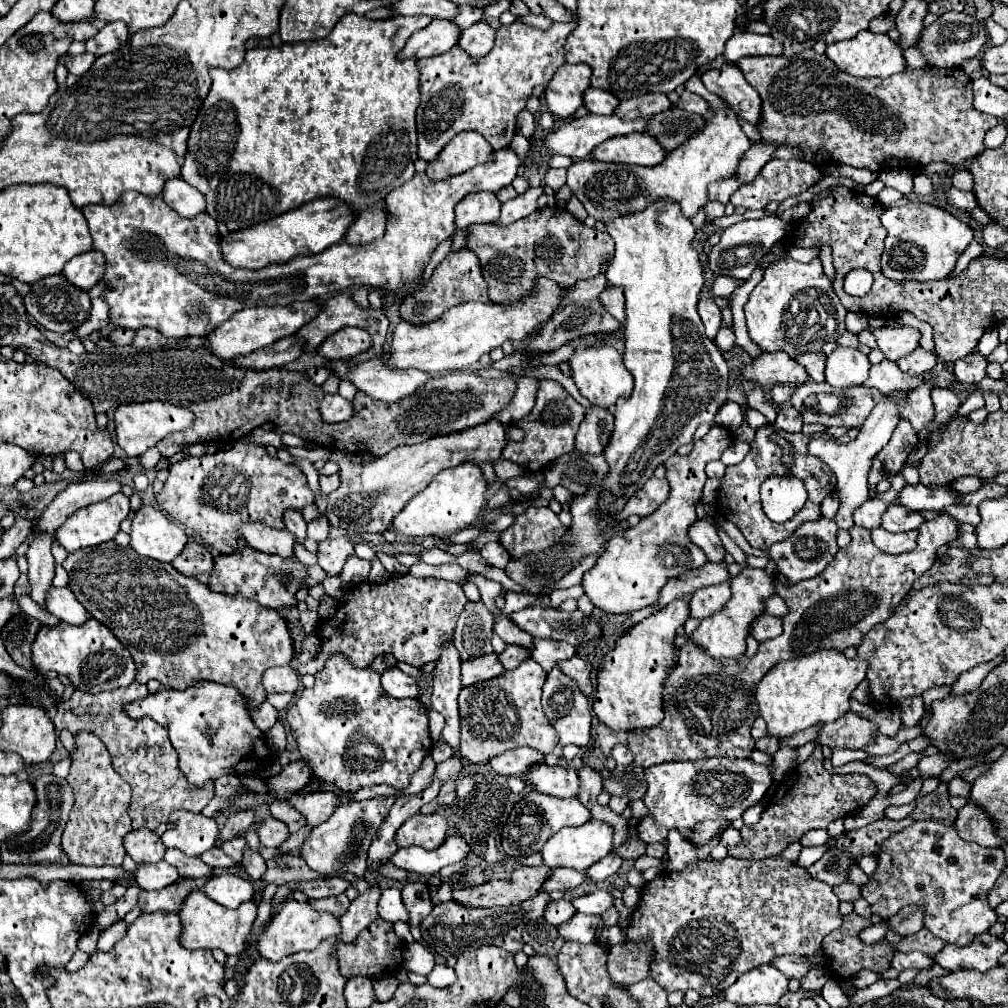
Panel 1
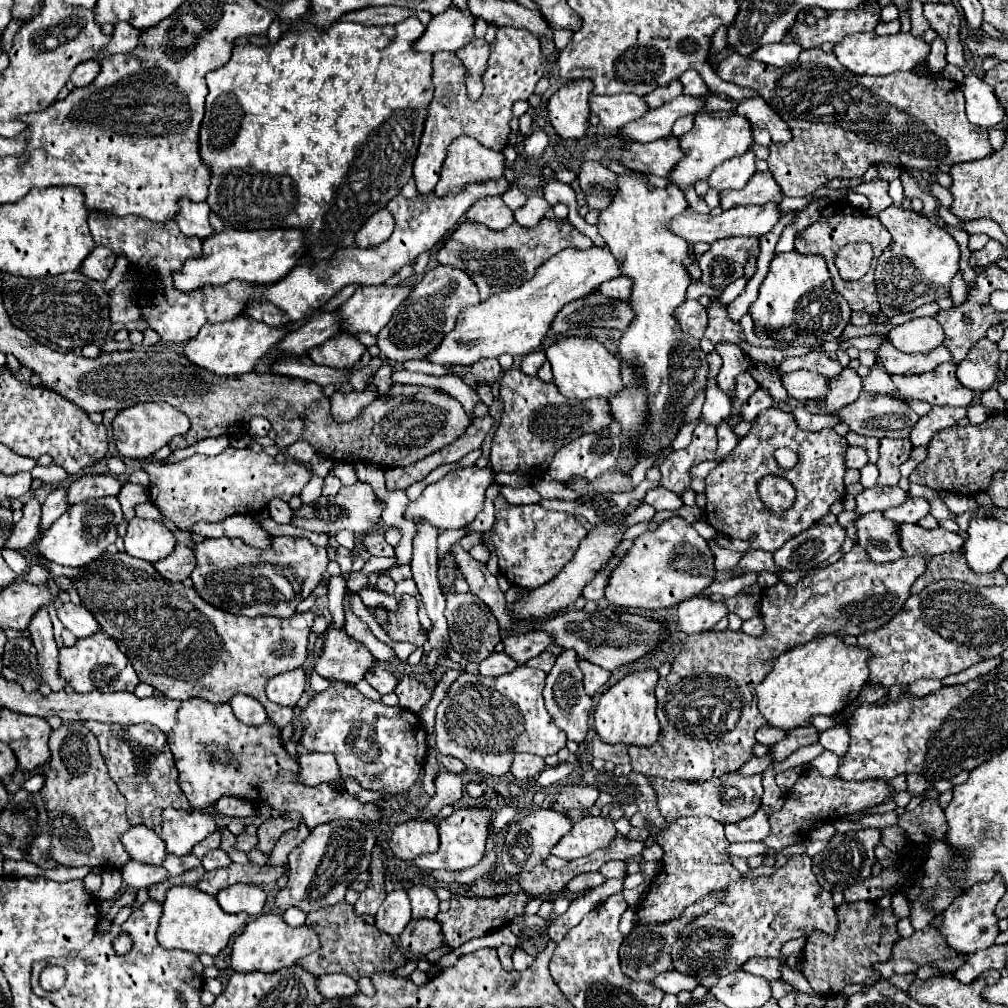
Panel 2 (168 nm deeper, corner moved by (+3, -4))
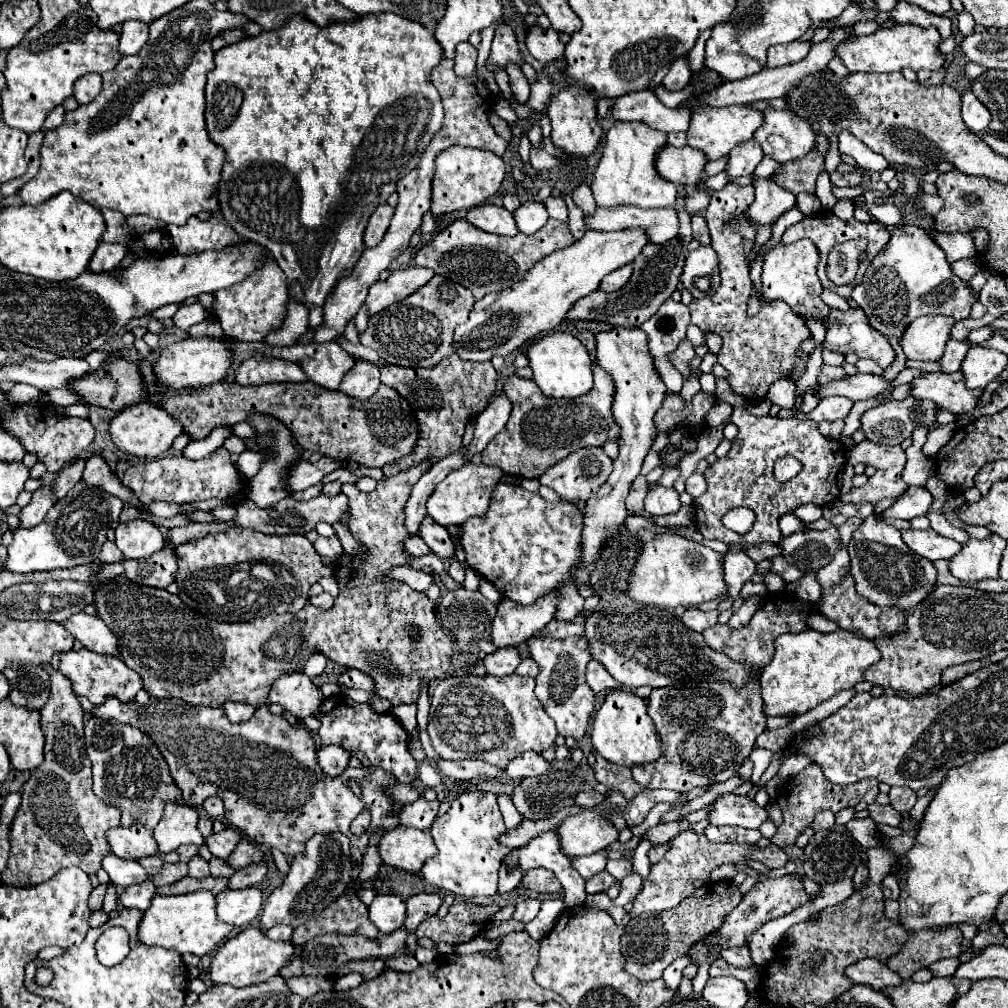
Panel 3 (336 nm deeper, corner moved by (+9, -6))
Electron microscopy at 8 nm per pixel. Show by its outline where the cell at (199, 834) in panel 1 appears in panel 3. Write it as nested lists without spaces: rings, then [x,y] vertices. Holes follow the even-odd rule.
[[[168,802],[164,808],[162,820],[156,824],[154,840],[158,842],[158,852],[174,852],[182,844],[202,846],[204,838],[198,832],[198,812],[186,804]]]

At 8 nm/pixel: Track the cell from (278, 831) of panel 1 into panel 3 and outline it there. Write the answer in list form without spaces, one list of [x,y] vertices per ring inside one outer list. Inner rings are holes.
[[[226,828],[224,832],[218,832],[218,834],[212,834],[206,844],[210,848],[210,852],[218,858],[228,858],[234,848],[238,846],[238,842],[242,840],[242,834],[236,830],[236,828]]]

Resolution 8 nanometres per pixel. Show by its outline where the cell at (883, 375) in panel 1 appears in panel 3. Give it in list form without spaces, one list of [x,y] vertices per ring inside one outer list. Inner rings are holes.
[[[962,372],[952,374],[922,374],[912,380],[910,396],[916,400],[932,400],[938,408],[956,416],[972,412],[982,390],[970,390],[964,384]]]

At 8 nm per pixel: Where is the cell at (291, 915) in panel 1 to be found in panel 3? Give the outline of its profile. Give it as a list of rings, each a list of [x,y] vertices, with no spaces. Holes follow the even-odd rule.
[[[246,928],[238,936],[228,938],[216,952],[210,964],[210,976],[214,984],[232,984],[232,986],[250,986],[264,982],[280,972],[280,968],[292,958],[294,944],[290,940],[270,940],[262,928]]]

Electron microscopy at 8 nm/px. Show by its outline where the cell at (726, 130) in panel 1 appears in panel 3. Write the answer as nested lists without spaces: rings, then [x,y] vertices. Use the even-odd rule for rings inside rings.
[[[728,106],[728,108],[702,108],[692,114],[690,128],[686,132],[686,144],[690,148],[702,150],[708,160],[718,160],[726,156],[736,144],[750,140],[754,130],[762,124],[762,112],[752,110],[750,106]]]

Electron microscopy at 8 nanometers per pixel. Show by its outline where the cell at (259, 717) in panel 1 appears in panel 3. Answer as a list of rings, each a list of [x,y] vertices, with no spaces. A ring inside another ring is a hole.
[[[226,702],[222,708],[230,722],[246,722],[252,718],[252,714],[256,710],[250,704],[242,704],[242,702]]]

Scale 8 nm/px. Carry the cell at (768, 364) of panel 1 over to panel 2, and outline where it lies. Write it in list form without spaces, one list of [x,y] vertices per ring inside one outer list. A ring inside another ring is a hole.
[[[796,370],[790,374],[782,374],[782,384],[788,390],[792,398],[798,398],[802,402],[814,400],[814,398],[824,398],[826,390],[830,388],[828,376],[820,376],[808,370]]]

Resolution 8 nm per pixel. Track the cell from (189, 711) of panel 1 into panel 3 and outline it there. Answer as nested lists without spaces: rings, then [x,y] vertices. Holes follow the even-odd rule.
[[[108,696],[104,700],[104,704],[92,708],[92,716],[102,718],[102,720],[114,718],[122,724],[130,724],[130,726],[144,730],[154,740],[154,744],[160,748],[162,756],[166,758],[172,778],[178,784],[178,788],[182,790],[184,804],[198,808],[198,806],[202,806],[202,800],[206,800],[210,796],[218,796],[224,802],[224,808],[226,808],[224,818],[228,820],[230,826],[238,828],[244,836],[256,840],[258,844],[264,844],[268,848],[274,846],[288,856],[296,856],[296,854],[304,852],[306,840],[312,838],[316,832],[338,830],[350,838],[352,860],[360,864],[362,856],[366,852],[370,834],[376,832],[378,828],[392,830],[398,826],[400,808],[396,808],[390,802],[390,798],[382,792],[382,788],[396,784],[396,780],[392,780],[384,770],[378,770],[378,768],[370,768],[370,770],[348,768],[346,772],[342,772],[336,778],[324,776],[324,772],[320,772],[320,766],[316,764],[316,744],[314,744],[312,736],[300,726],[290,726],[284,720],[284,716],[270,714],[268,706],[258,708],[248,722],[232,724],[232,722],[228,722],[222,708],[192,706],[184,700],[152,700],[148,704],[138,704],[134,700],[122,702],[116,696]],[[350,780],[356,780],[366,796],[364,794],[356,796],[350,788]],[[362,808],[368,808],[372,812],[372,822],[366,832],[356,836],[350,832],[350,822],[358,816],[358,812]],[[392,808],[396,810],[394,814],[390,814]]]

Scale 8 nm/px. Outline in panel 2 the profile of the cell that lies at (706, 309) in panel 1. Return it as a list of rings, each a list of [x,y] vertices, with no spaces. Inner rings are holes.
[[[698,300],[682,302],[682,306],[678,306],[678,310],[674,312],[674,318],[678,318],[678,322],[680,322],[682,330],[686,330],[686,334],[702,340],[704,330],[708,326],[708,312]]]

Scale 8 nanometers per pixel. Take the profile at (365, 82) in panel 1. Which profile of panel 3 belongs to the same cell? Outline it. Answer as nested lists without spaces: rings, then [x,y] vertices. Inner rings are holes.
[[[392,12],[368,14],[356,22],[332,24],[326,28],[312,24],[310,20],[304,20],[302,16],[292,16],[292,20],[288,20],[284,28],[262,32],[260,36],[240,40],[216,52],[214,56],[216,68],[208,72],[208,82],[206,82],[206,114],[204,116],[206,116],[206,130],[208,130],[210,140],[218,144],[220,148],[224,148],[226,152],[222,178],[216,190],[220,214],[234,228],[236,234],[244,236],[244,240],[260,244],[272,254],[276,264],[288,276],[288,284],[292,280],[300,280],[304,284],[306,306],[312,306],[312,304],[322,306],[328,292],[334,288],[336,280],[340,280],[340,276],[346,276],[356,266],[356,260],[360,260],[364,252],[362,234],[368,224],[368,218],[378,206],[386,204],[392,192],[396,192],[398,180],[418,166],[422,152],[430,144],[432,136],[440,130],[444,110],[442,110],[440,96],[430,80],[432,68],[440,60],[442,60],[442,48],[434,40],[434,34],[428,32],[422,24],[406,20]]]

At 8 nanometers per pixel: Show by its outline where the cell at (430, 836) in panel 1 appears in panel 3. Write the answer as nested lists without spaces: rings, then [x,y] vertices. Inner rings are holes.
[[[396,826],[394,830],[388,830],[382,836],[382,840],[380,840],[380,856],[382,856],[384,864],[418,872],[422,868],[424,860],[436,856],[436,846],[434,846],[432,834],[428,830],[416,830],[412,826]]]

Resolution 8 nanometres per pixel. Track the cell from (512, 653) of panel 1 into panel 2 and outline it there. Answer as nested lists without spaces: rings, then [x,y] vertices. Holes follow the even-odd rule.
[[[530,630],[524,634],[508,634],[502,640],[504,652],[516,658],[518,664],[528,662],[530,658],[542,654],[552,644],[552,634],[542,630]]]

